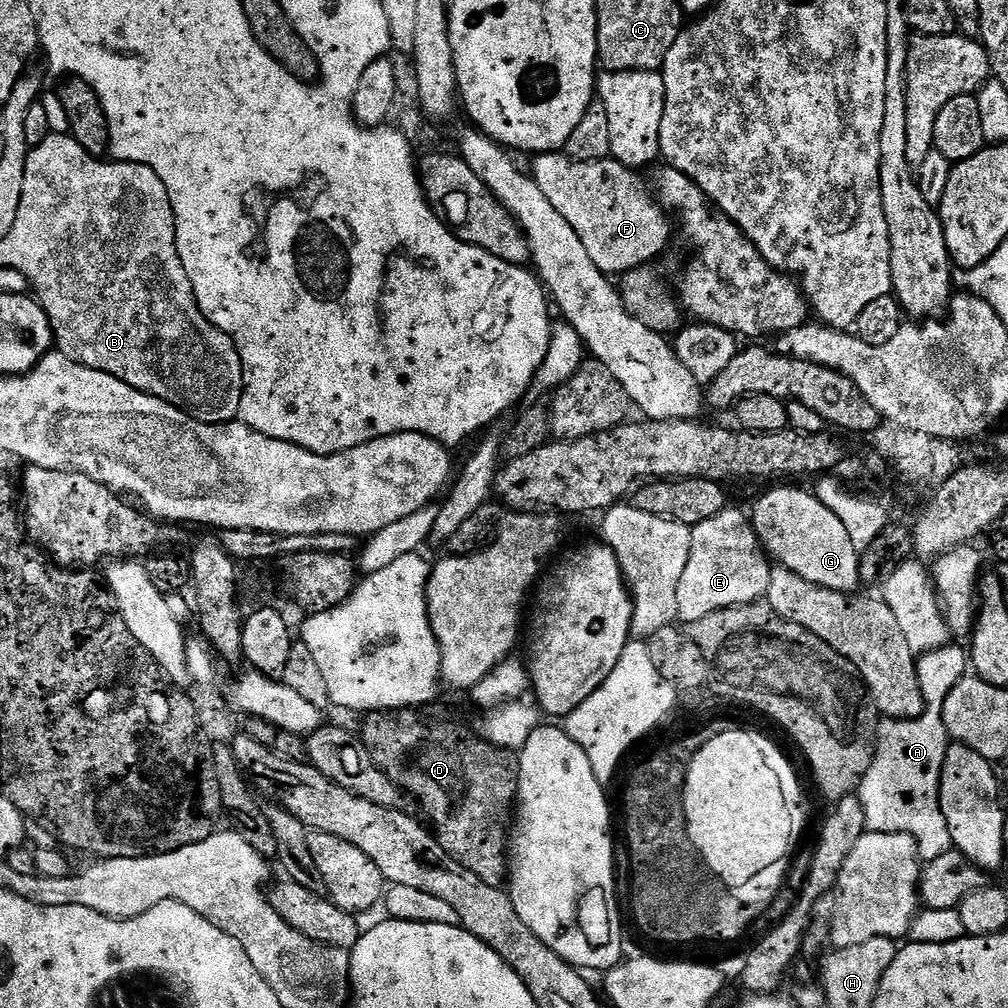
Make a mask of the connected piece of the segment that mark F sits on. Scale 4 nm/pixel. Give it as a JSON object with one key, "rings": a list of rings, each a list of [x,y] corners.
{"rings":[[[562,152],[539,153],[533,157],[533,160],[534,162],[532,168],[530,167],[530,172],[536,185],[542,190],[542,194],[545,194],[546,198],[553,203],[554,210],[556,210],[566,222],[570,223],[574,232],[578,234],[578,238],[581,239],[587,254],[593,259],[594,266],[602,270],[605,275],[615,276],[614,274],[618,274],[618,276],[622,276],[640,267],[645,267],[652,262],[650,260],[658,257],[665,250],[670,240],[669,215],[661,208],[659,201],[651,194],[649,187],[646,185],[645,179],[643,182],[639,177],[641,175],[635,169],[627,168],[624,164],[618,163],[611,158],[606,160],[580,161],[574,160]]]}

